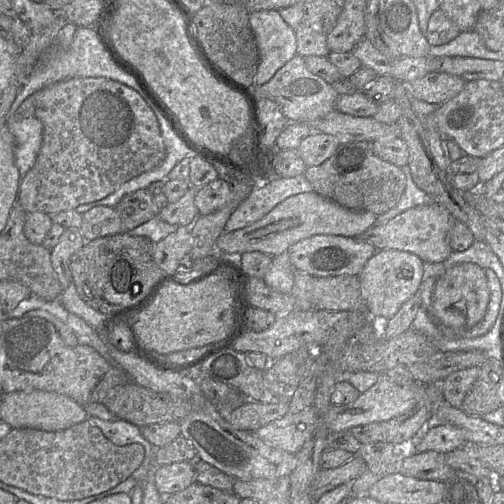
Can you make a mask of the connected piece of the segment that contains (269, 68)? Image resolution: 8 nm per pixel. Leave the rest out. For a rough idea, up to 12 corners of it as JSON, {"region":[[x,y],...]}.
{"region":[[277,10],[249,14],[258,47],[254,87],[297,52],[295,31]]}

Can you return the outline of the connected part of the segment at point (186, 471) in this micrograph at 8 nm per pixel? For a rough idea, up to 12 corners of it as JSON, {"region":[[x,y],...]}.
{"region":[[190,461],[160,466],[155,486],[164,497],[194,482]]}

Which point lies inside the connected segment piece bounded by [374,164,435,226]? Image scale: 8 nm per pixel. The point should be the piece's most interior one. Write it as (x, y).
(413, 196)

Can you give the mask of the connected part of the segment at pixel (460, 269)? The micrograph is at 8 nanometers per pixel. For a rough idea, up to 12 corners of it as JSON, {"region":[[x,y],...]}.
{"region":[[474,263],[436,281],[432,306],[442,324],[471,328],[490,300]]}

